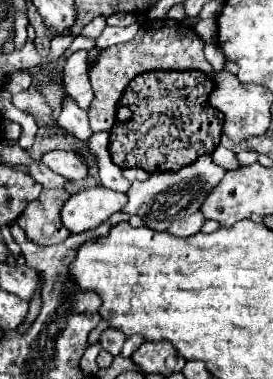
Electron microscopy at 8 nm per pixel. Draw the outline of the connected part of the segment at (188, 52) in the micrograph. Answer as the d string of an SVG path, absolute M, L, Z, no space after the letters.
M163 19L163 21L145 21L141 23L137 35L119 45L111 45L99 53L95 63L89 67L89 81L93 87L93 101L87 109L89 113L89 125L93 133L109 131L115 123L115 111L117 111L117 101L121 99L127 83L135 79L141 73L147 71L201 71L205 75L213 73L211 63L203 55L205 43L199 39L199 35L193 31L193 27L173 21L173 19Z

